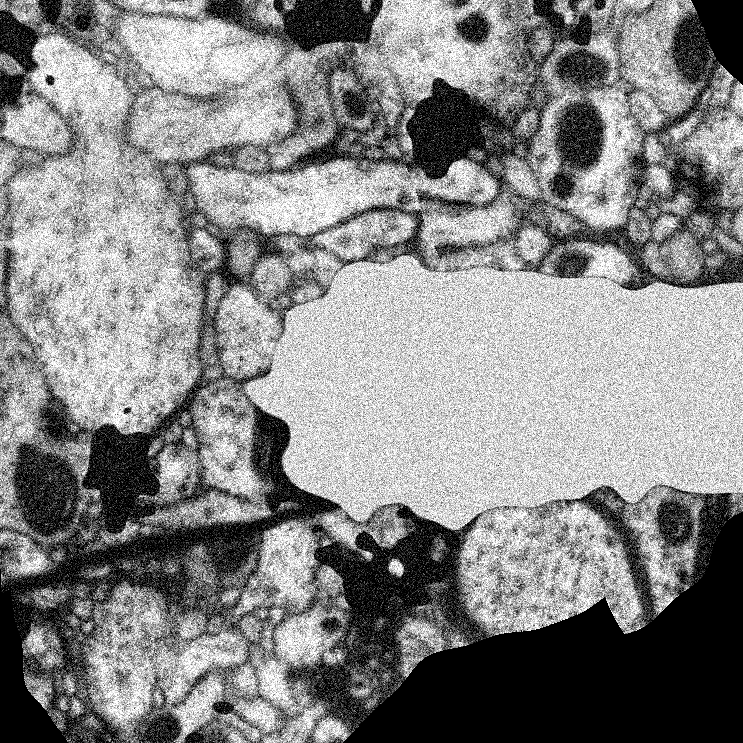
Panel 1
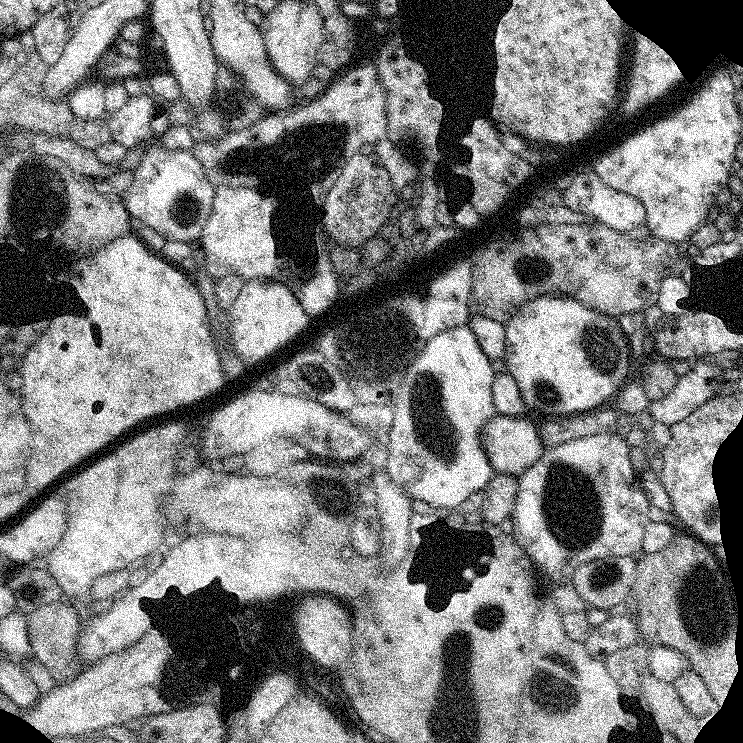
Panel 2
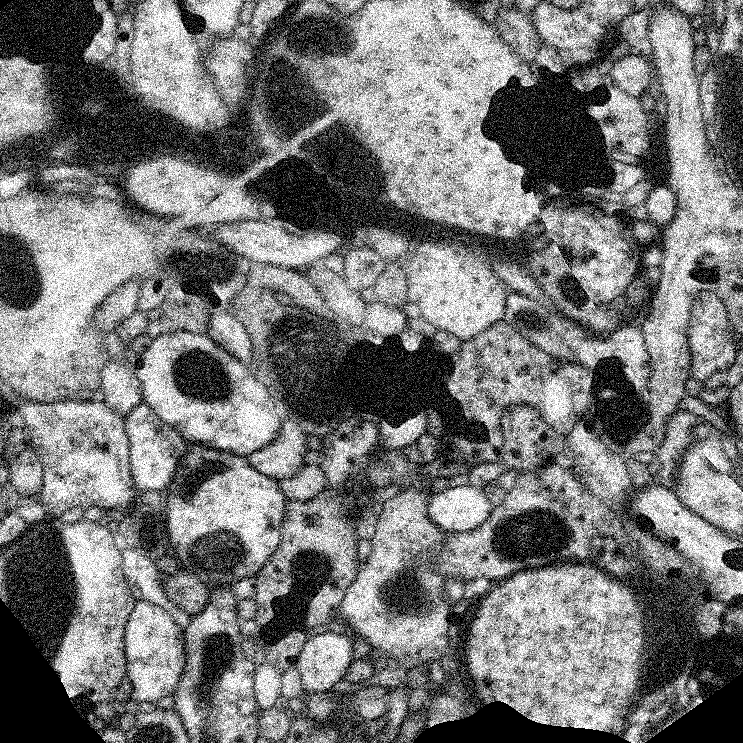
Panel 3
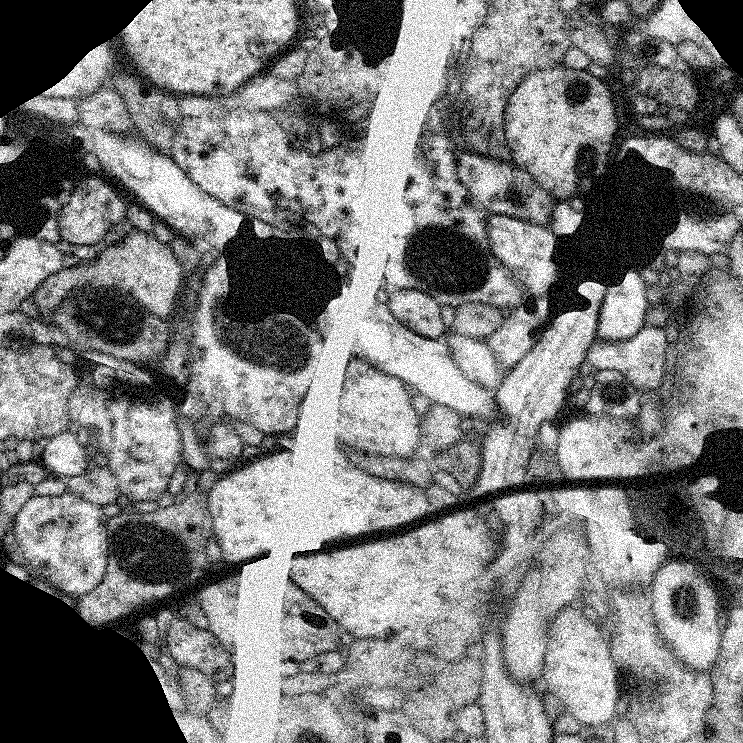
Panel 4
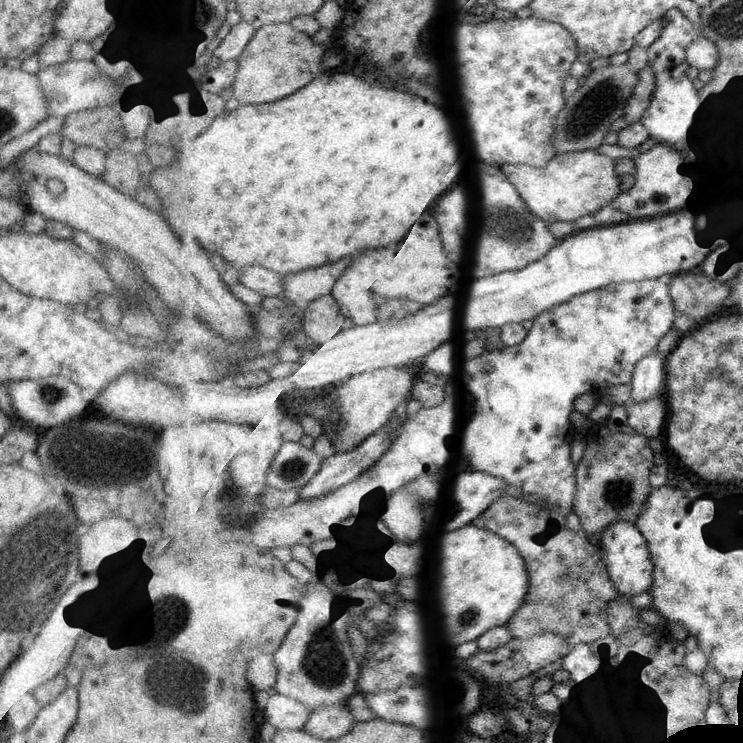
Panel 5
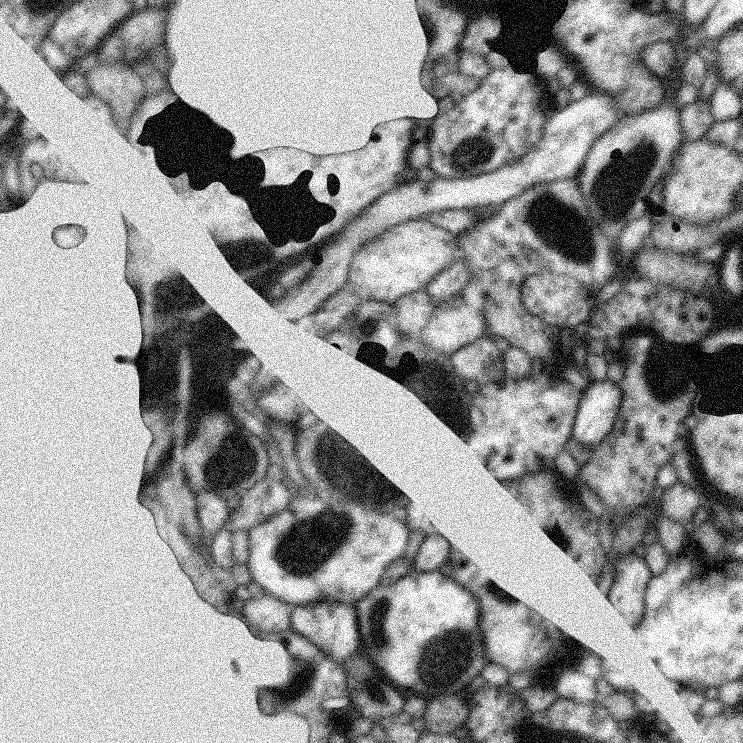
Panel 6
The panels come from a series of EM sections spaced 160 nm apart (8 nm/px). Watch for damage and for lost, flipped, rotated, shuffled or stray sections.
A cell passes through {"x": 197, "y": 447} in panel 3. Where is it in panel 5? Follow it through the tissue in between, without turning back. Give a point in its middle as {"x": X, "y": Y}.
{"x": 459, "y": 585}

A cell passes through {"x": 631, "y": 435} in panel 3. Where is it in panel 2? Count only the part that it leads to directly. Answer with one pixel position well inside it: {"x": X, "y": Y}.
{"x": 239, "y": 42}

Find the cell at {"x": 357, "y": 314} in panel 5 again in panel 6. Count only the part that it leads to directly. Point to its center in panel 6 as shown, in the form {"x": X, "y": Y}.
{"x": 416, "y": 314}

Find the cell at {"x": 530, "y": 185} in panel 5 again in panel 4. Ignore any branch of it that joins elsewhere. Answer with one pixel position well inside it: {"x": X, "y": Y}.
{"x": 141, "y": 263}

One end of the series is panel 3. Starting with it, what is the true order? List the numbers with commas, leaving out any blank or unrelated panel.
3, 6, 2, 1, 4, 5

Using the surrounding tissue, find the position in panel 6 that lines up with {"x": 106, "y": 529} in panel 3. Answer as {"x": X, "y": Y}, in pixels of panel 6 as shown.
{"x": 347, "y": 726}

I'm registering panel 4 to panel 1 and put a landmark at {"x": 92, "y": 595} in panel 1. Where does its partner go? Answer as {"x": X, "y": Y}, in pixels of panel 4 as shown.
{"x": 40, "y": 439}

